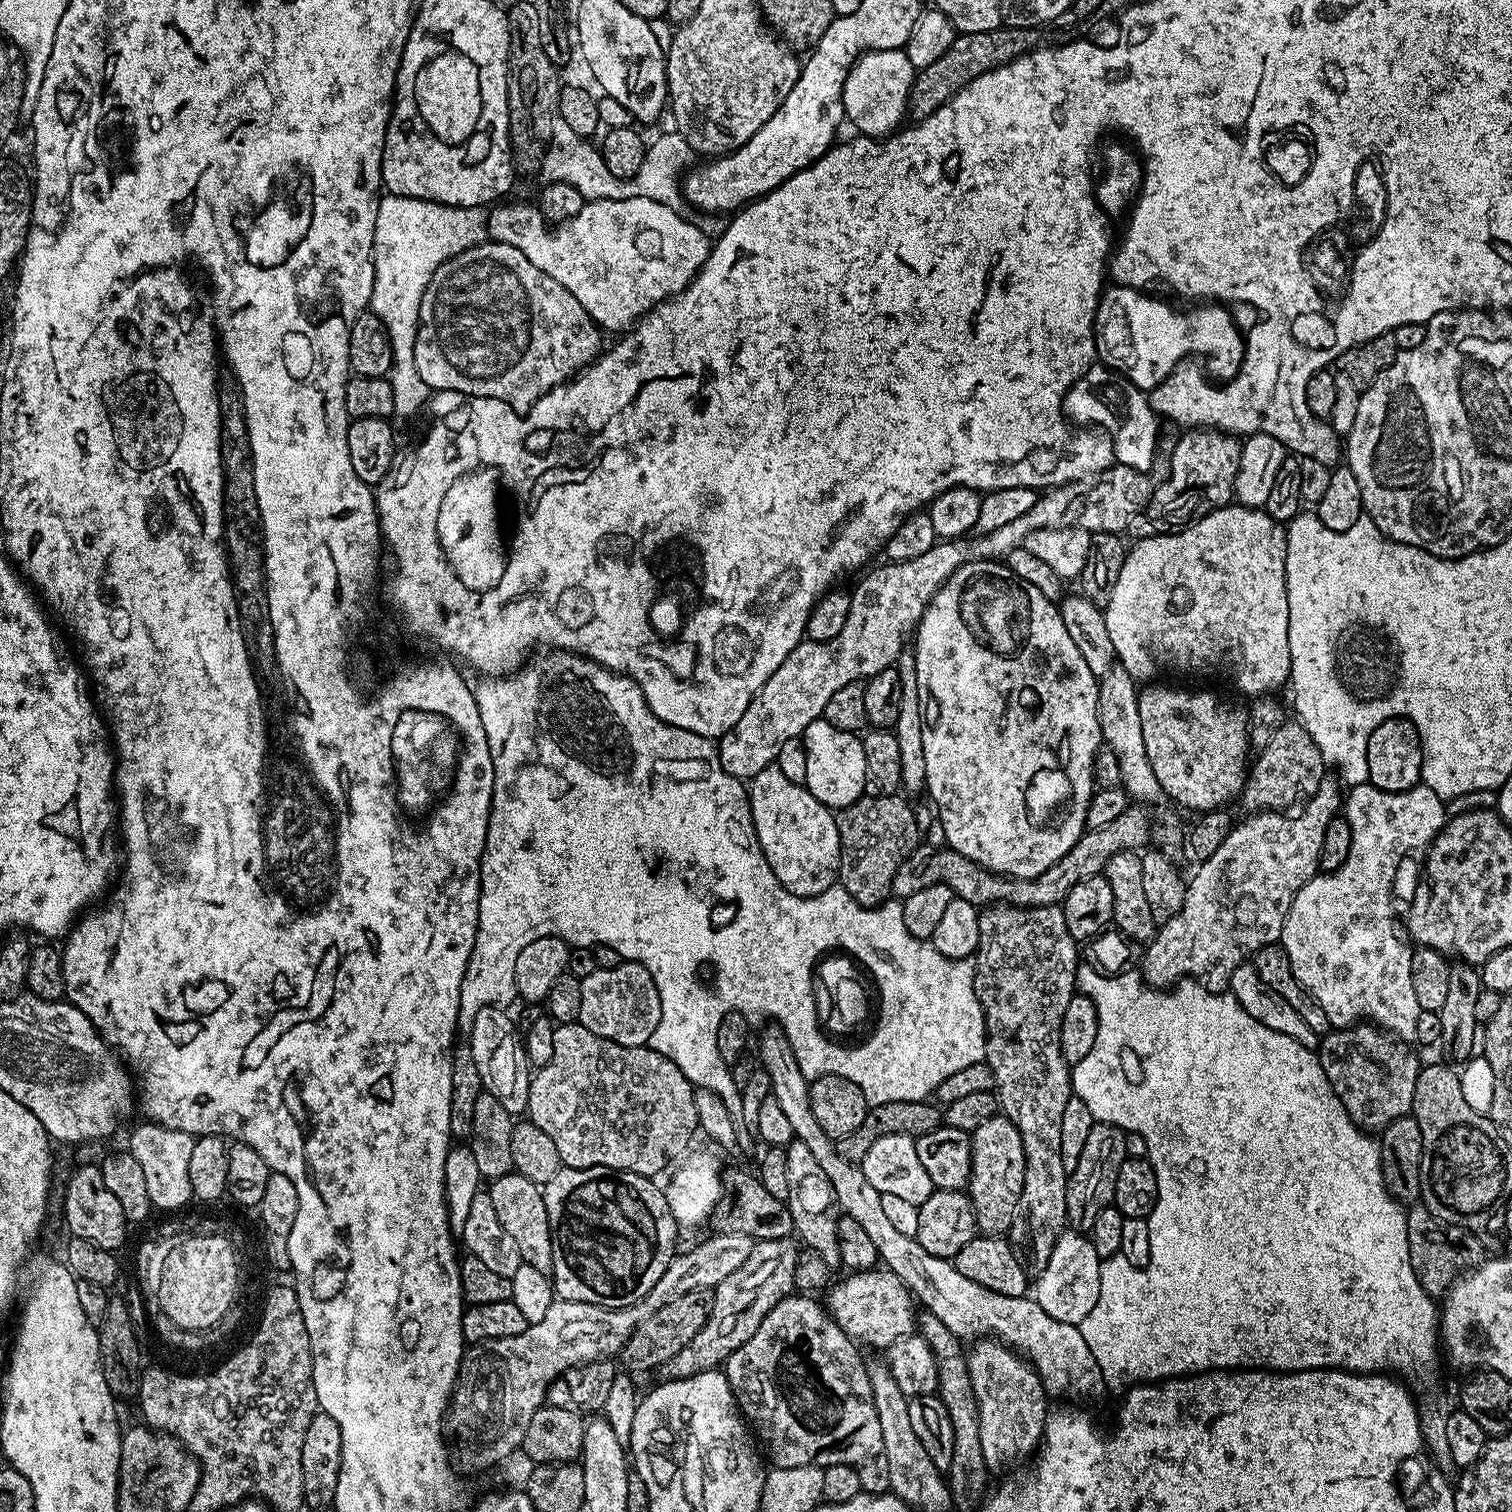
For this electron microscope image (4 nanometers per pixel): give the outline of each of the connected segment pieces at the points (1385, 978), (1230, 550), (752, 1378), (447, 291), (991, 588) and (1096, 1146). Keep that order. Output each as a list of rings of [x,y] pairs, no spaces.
[[[1423,782],[1415,784],[1413,788],[1405,792],[1387,792],[1370,783],[1353,784],[1347,789],[1346,799],[1342,804],[1342,812],[1350,822],[1350,830],[1352,831],[1350,854],[1346,858],[1346,862],[1342,862],[1342,866],[1338,866],[1338,870],[1315,875],[1304,883],[1302,890],[1298,890],[1298,894],[1288,911],[1288,917],[1279,939],[1279,943],[1283,944],[1286,954],[1290,958],[1290,966],[1294,966],[1294,978],[1298,978],[1300,985],[1316,999],[1318,1006],[1322,1006],[1322,1010],[1326,1010],[1326,1018],[1333,1029],[1351,1028],[1354,1024],[1371,1022],[1401,1041],[1415,1041],[1415,1027],[1420,1014],[1420,1007],[1418,1006],[1418,998],[1414,994],[1414,982],[1412,981],[1412,953],[1414,948],[1406,939],[1406,932],[1401,921],[1400,924],[1396,921],[1396,912],[1392,909],[1392,883],[1396,880],[1396,867],[1411,852],[1416,852],[1419,848],[1421,850],[1427,849],[1435,840],[1436,835],[1440,833],[1441,828],[1446,823],[1444,808],[1446,808],[1445,801],[1441,800],[1438,794],[1434,794],[1434,790],[1430,790],[1428,785]]]
[[[1232,502],[1223,508],[1216,508],[1212,512],[1207,512],[1206,515],[1201,516],[1192,521],[1191,524],[1170,532],[1165,532],[1163,534],[1157,534],[1154,536],[1145,536],[1143,538],[1137,539],[1136,545],[1131,545],[1128,548],[1128,556],[1122,562],[1122,571],[1118,573],[1118,583],[1114,585],[1114,594],[1110,594],[1110,602],[1107,608],[1103,609],[1103,614],[1105,616],[1106,627],[1110,632],[1110,640],[1113,643],[1113,648],[1116,651],[1115,659],[1118,661],[1119,667],[1125,668],[1127,672],[1132,675],[1133,680],[1137,682],[1143,682],[1143,680],[1148,680],[1152,675],[1155,674],[1159,668],[1164,668],[1169,664],[1172,668],[1188,668],[1191,664],[1224,664],[1229,660],[1232,663],[1232,672],[1236,675],[1236,684],[1241,688],[1242,691],[1248,695],[1248,698],[1256,698],[1261,694],[1268,694],[1271,688],[1280,688],[1289,683],[1290,673],[1292,671],[1292,663],[1290,662],[1290,642],[1288,641],[1288,627],[1290,626],[1290,606],[1288,605],[1288,591],[1286,590],[1286,542],[1288,537],[1286,535],[1285,529],[1274,519],[1269,516],[1263,508],[1244,508],[1241,504]]]
[[[808,1294],[785,1296],[783,1300],[778,1302],[778,1306],[774,1306],[774,1310],[770,1310],[770,1314],[766,1314],[766,1318],[762,1318],[762,1326],[758,1326],[758,1330],[754,1330],[750,1342],[738,1346],[738,1350],[734,1350],[734,1354],[730,1354],[730,1358],[726,1361],[726,1375],[736,1399],[736,1406],[740,1409],[745,1421],[754,1429],[755,1435],[757,1432],[764,1439],[764,1444],[768,1447],[768,1456],[772,1459],[771,1463],[775,1467],[806,1466],[813,1461],[817,1468],[822,1469],[830,1467],[831,1464],[845,1464],[854,1470],[858,1470],[860,1487],[863,1491],[873,1494],[887,1493],[890,1489],[890,1469],[886,1463],[886,1446],[882,1442],[882,1425],[878,1422],[878,1410],[872,1401],[865,1357],[860,1357],[859,1350],[861,1351],[861,1349],[857,1347],[852,1337],[846,1335],[836,1325],[835,1320],[828,1315],[825,1305],[821,1301],[819,1304],[816,1300],[819,1299]]]
[[[485,242],[475,244],[470,250],[442,262],[442,266],[434,270],[428,283],[428,294],[420,303],[420,325],[414,342],[414,366],[418,366],[418,374],[422,374],[422,382],[426,382],[430,390],[451,390],[464,396],[494,398],[506,402],[516,412],[523,414],[532,407],[539,396],[544,396],[551,388],[571,380],[576,373],[584,371],[597,356],[601,355],[600,335],[601,329],[592,321],[590,314],[586,314],[582,302],[578,302],[578,298],[574,298],[574,294],[570,294],[570,290],[566,290],[562,282],[554,282],[550,274],[542,274],[542,270],[538,270],[538,266],[534,266],[534,262],[530,262],[530,258],[522,254],[522,250],[505,244]]]
[[[969,560],[967,564],[954,570],[948,581],[934,594],[928,609],[922,614],[914,633],[914,651],[917,662],[918,698],[921,700],[924,725],[922,726],[923,753],[926,756],[926,792],[936,803],[940,815],[940,828],[944,831],[947,847],[958,854],[978,862],[983,868],[1002,876],[1013,876],[1019,880],[1029,880],[1050,870],[1074,842],[1085,832],[1086,810],[1094,791],[1092,763],[1096,751],[1102,746],[1096,703],[1100,685],[1098,678],[1090,672],[1082,658],[1081,651],[1074,646],[1069,631],[1063,626],[1060,609],[1053,601],[1030,586],[1023,578],[1018,578],[1007,563],[995,560]]]
[[[1093,1123],[1090,1138],[1086,1138],[1086,1146],[1082,1146],[1078,1166],[1074,1166],[1068,1177],[1066,1190],[1067,1223],[1077,1232],[1091,1233],[1094,1218],[1098,1218],[1098,1214],[1114,1201],[1114,1182],[1118,1182],[1118,1170],[1127,1157],[1124,1135],[1124,1129],[1115,1128],[1113,1124]]]

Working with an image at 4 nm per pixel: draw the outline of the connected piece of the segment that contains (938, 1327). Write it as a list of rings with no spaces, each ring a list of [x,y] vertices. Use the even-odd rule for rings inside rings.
[[[925,1311],[918,1320],[918,1334],[930,1346],[938,1362],[938,1378],[940,1387],[938,1395],[946,1406],[946,1414],[950,1414],[950,1422],[954,1426],[954,1458],[946,1469],[948,1489],[952,1492],[952,1503],[957,1509],[972,1508],[985,1499],[989,1491],[988,1475],[990,1469],[982,1454],[982,1438],[980,1437],[980,1418],[978,1402],[974,1398],[974,1386],[968,1373],[968,1357],[965,1349],[960,1349],[961,1337],[956,1336],[934,1314]]]

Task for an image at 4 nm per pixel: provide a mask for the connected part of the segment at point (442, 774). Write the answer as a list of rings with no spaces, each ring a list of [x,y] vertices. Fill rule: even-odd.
[[[407,712],[394,726],[390,750],[392,767],[396,770],[394,788],[401,809],[405,813],[427,813],[434,804],[432,796],[439,797],[452,783],[454,767],[458,762],[458,736],[453,725],[446,718],[429,712]]]

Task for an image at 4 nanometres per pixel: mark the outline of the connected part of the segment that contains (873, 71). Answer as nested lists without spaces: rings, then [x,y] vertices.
[[[891,48],[865,52],[848,71],[844,83],[844,114],[847,123],[852,123],[857,128],[857,133],[873,138],[893,135],[905,123],[904,116],[906,120],[909,115],[908,95],[912,92],[917,71],[910,62],[907,51]]]

